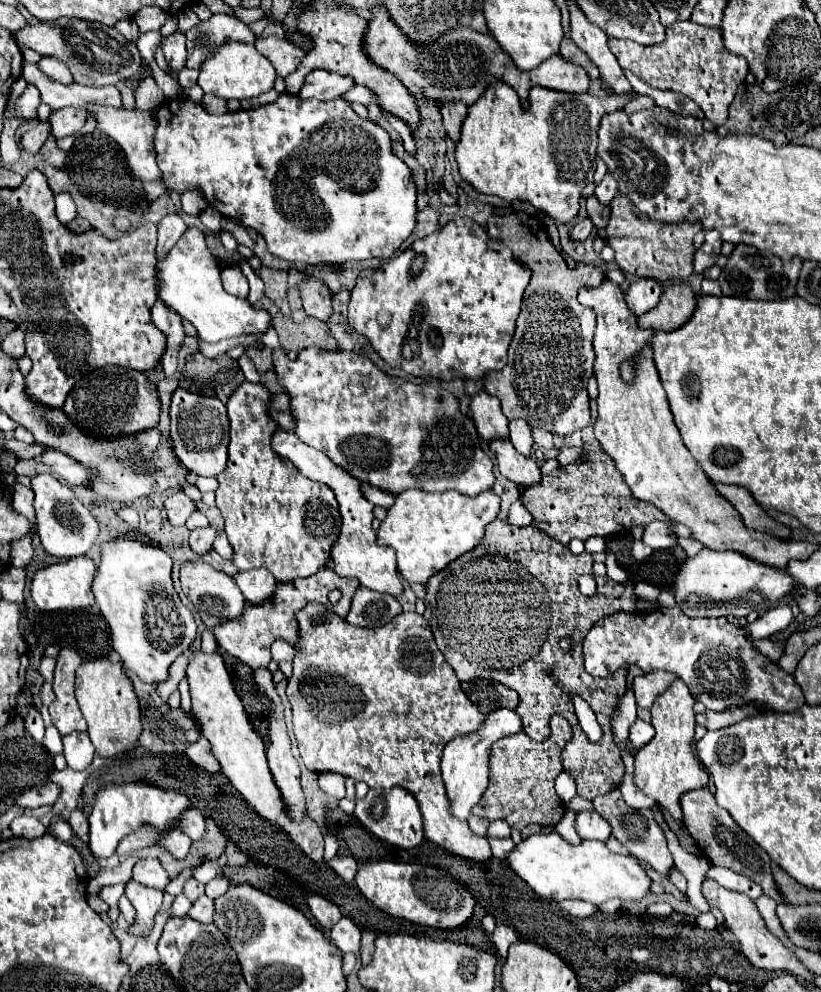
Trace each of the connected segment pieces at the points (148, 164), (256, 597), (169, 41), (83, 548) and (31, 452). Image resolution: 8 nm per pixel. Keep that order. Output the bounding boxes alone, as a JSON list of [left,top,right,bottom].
[[87,107,161,181],[235,567,277,605],[163,31,187,71],[31,473,99,559],[5,439,47,459]]

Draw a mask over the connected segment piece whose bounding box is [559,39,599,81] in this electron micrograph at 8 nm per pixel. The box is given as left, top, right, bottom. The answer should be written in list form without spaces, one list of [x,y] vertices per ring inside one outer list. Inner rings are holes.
[[[563,39],[561,41],[561,49],[559,49],[559,55],[563,55],[565,59],[569,59],[571,63],[583,67],[589,75],[589,79],[599,79],[599,69],[591,63],[591,59],[587,59],[587,55],[583,51],[579,51],[579,47],[575,47],[575,43],[571,39]]]

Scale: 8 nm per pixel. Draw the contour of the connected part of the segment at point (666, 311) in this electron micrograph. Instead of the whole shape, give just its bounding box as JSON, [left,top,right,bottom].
[637,283,697,331]

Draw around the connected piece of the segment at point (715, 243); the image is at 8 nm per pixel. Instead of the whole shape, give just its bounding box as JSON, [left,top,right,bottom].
[693,231,721,275]

